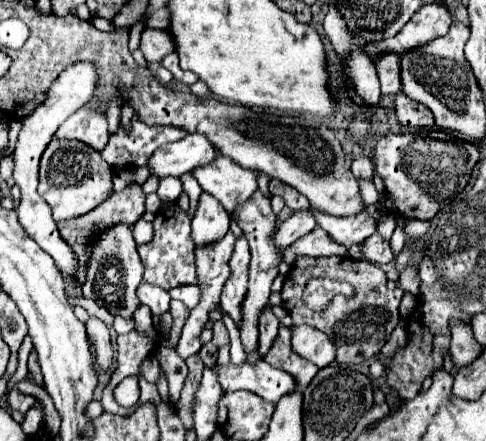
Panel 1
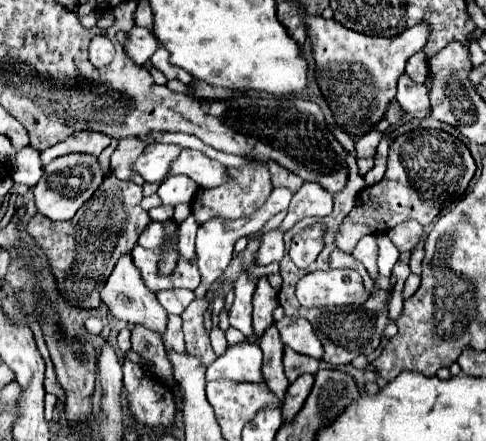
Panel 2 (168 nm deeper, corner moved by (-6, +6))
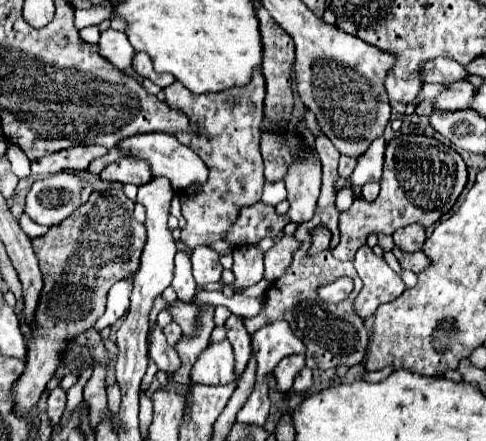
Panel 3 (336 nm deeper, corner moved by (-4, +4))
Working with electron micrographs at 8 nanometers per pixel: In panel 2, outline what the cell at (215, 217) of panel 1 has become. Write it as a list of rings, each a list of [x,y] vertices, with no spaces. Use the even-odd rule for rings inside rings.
[[[274,188],[270,198],[266,200],[266,204],[252,216],[246,216],[246,218],[238,218],[238,220],[228,220],[228,218],[212,218],[208,222],[204,222],[200,228],[198,228],[198,236],[196,236],[196,256],[198,256],[198,268],[200,268],[201,282],[195,290],[195,296],[202,298],[206,294],[206,290],[222,276],[222,272],[226,270],[226,266],[230,264],[232,260],[232,254],[234,254],[234,242],[240,238],[240,236],[250,236],[254,232],[258,232],[272,216],[276,216],[278,212],[286,210],[288,204],[290,204],[290,198],[292,198],[292,192],[286,190],[286,188]]]

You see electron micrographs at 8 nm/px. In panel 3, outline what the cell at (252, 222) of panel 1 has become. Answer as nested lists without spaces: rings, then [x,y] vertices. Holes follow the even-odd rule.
[[[262,70],[252,72],[252,80],[242,88],[226,88],[224,92],[210,94],[192,94],[180,82],[164,88],[164,102],[188,116],[190,128],[176,132],[176,140],[192,148],[208,166],[210,176],[204,184],[192,184],[184,188],[184,194],[194,198],[180,198],[182,216],[186,226],[180,232],[180,242],[194,250],[200,244],[224,240],[226,230],[236,220],[242,206],[256,204],[262,196],[264,184],[264,166],[260,156],[260,126],[262,126],[262,108],[264,108],[266,84]]]

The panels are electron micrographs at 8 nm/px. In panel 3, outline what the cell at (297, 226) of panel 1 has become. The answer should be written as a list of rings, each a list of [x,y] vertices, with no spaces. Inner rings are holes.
[[[242,246],[242,248],[236,248],[234,252],[234,266],[232,266],[232,272],[234,272],[234,290],[236,292],[242,292],[244,288],[248,286],[254,286],[258,284],[264,276],[264,266],[262,266],[262,252],[256,248],[256,246]]]

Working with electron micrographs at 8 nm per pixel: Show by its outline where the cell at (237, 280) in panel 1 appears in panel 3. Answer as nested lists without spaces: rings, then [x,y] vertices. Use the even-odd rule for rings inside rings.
[[[230,316],[226,320],[226,330],[228,330],[228,340],[230,340],[230,344],[234,348],[234,356],[236,356],[236,380],[234,382],[238,382],[242,372],[246,370],[250,354],[252,354],[250,334],[246,332],[240,316]]]

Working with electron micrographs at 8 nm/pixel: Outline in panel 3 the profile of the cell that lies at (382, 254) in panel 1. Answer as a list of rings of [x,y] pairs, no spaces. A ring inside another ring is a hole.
[[[410,224],[392,234],[396,246],[400,246],[404,252],[420,252],[422,244],[426,242],[426,232],[420,224]]]

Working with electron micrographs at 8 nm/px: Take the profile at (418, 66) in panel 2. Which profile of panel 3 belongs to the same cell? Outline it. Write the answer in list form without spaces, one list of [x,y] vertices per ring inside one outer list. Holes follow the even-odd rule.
[[[434,58],[428,60],[424,70],[422,70],[422,78],[424,82],[434,82],[434,84],[454,84],[460,80],[468,80],[468,72],[450,58]]]

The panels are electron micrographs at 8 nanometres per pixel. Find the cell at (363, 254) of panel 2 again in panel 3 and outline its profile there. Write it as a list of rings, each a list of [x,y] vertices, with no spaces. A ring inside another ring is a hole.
[[[362,246],[354,258],[356,272],[362,280],[362,290],[354,300],[354,312],[366,320],[384,302],[392,302],[404,292],[402,278],[386,264],[382,256],[376,256],[370,246]]]

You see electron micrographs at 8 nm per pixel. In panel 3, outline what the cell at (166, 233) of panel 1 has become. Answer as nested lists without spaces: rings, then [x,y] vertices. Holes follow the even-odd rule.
[[[126,278],[126,280],[122,280],[122,282],[116,282],[116,284],[110,288],[108,308],[106,308],[106,312],[98,318],[98,322],[94,324],[96,330],[102,330],[102,328],[106,328],[106,326],[116,324],[116,320],[126,314],[126,310],[128,310],[128,300],[130,300],[130,292],[132,292],[132,278]]]

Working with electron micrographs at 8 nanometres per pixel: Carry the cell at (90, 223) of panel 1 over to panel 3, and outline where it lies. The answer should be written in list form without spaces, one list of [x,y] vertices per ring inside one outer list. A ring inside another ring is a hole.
[[[110,188],[108,192],[92,192],[90,200],[76,208],[68,220],[62,220],[60,224],[52,226],[48,234],[34,238],[32,248],[36,252],[40,272],[44,276],[44,288],[40,292],[40,302],[36,308],[36,320],[30,324],[32,340],[26,340],[28,356],[26,356],[26,370],[14,384],[14,412],[24,416],[32,406],[36,406],[40,394],[44,392],[48,380],[54,376],[56,368],[60,366],[60,356],[64,356],[64,348],[78,338],[82,332],[90,330],[94,322],[104,314],[106,308],[106,294],[116,284],[116,280],[124,280],[128,272],[132,276],[136,274],[136,268],[140,266],[140,252],[144,250],[146,240],[146,228],[144,224],[138,224],[132,216],[134,202],[126,198],[122,188]]]

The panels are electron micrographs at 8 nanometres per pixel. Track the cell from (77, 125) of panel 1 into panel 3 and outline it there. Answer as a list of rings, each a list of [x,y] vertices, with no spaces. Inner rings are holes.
[[[76,146],[68,150],[54,152],[50,156],[44,156],[40,160],[32,162],[32,174],[34,176],[46,176],[46,174],[56,174],[62,170],[86,170],[88,164],[94,158],[104,156],[108,150],[104,146]]]

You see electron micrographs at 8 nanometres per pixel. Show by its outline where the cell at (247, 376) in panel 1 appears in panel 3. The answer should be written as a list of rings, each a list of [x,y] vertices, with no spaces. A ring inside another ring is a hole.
[[[228,340],[210,342],[190,370],[194,384],[228,384],[234,382],[234,352]]]

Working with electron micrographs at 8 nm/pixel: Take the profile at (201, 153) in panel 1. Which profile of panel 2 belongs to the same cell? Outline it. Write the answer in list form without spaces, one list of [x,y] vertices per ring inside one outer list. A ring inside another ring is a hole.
[[[150,144],[134,162],[134,170],[142,174],[146,182],[162,182],[170,172],[170,162],[178,158],[182,146],[178,144]]]

